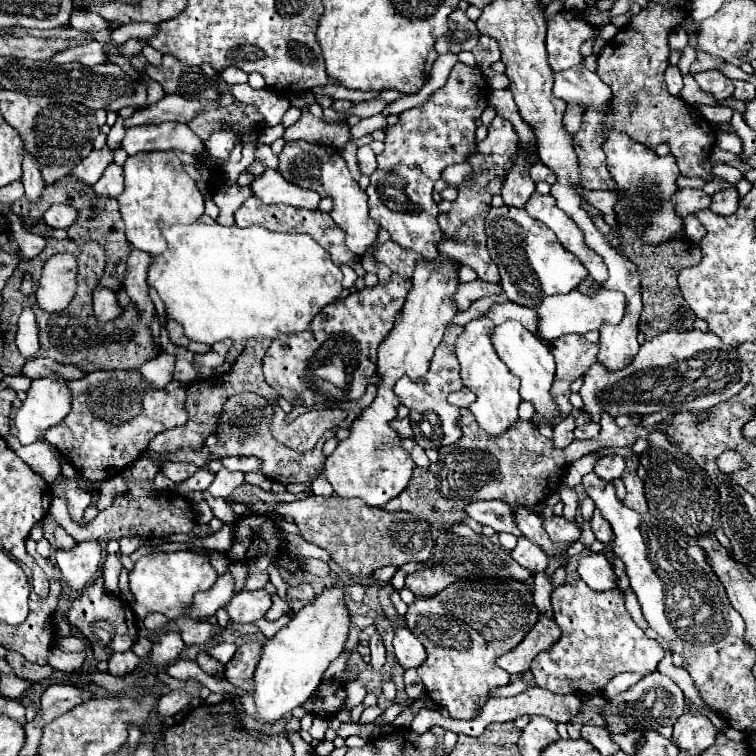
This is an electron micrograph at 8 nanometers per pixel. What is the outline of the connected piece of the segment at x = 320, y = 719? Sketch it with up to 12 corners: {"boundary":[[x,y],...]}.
{"boundary":[[314,716],[310,734],[314,740],[324,740],[328,724],[324,716]]}

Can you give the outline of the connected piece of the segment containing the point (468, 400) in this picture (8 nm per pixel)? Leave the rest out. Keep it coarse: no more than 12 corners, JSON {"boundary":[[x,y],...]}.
{"boundary":[[468,388],[452,392],[448,402],[460,408],[468,408],[476,394]]}

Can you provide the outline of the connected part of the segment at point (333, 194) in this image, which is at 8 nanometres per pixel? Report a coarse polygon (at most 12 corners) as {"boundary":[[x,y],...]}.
{"boundary":[[286,142],[280,174],[330,196],[346,244],[364,256],[378,222],[332,146]]}

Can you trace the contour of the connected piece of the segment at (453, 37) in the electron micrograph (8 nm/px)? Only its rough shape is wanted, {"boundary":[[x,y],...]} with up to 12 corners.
{"boundary":[[454,10],[436,52],[472,50],[480,32],[466,12]]}

